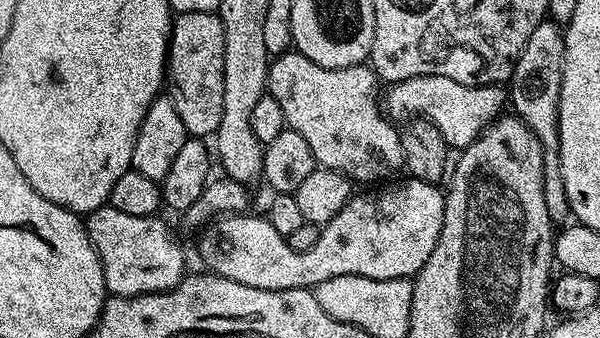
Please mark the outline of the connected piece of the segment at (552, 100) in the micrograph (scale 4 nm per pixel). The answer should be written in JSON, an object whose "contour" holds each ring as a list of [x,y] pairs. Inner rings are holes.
{"contour":[[[545,20],[533,28],[529,44],[515,62],[509,83],[509,106],[525,125],[537,136],[543,149],[543,191],[545,208],[549,208],[552,223],[563,224],[571,214],[571,205],[565,196],[565,180],[561,176],[559,163],[559,101],[561,100],[561,80],[565,64],[564,31],[560,23]],[[515,109],[515,110],[514,110]],[[567,218],[567,219],[566,219]]]}

